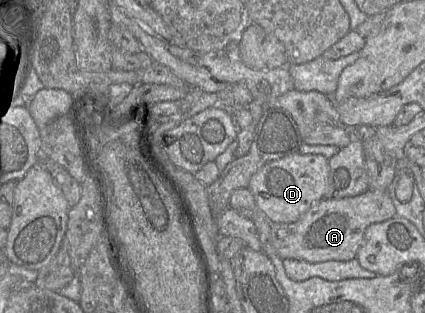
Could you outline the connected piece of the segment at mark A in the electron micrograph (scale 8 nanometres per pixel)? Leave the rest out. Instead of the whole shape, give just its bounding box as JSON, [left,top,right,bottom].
[271,189,396,263]

